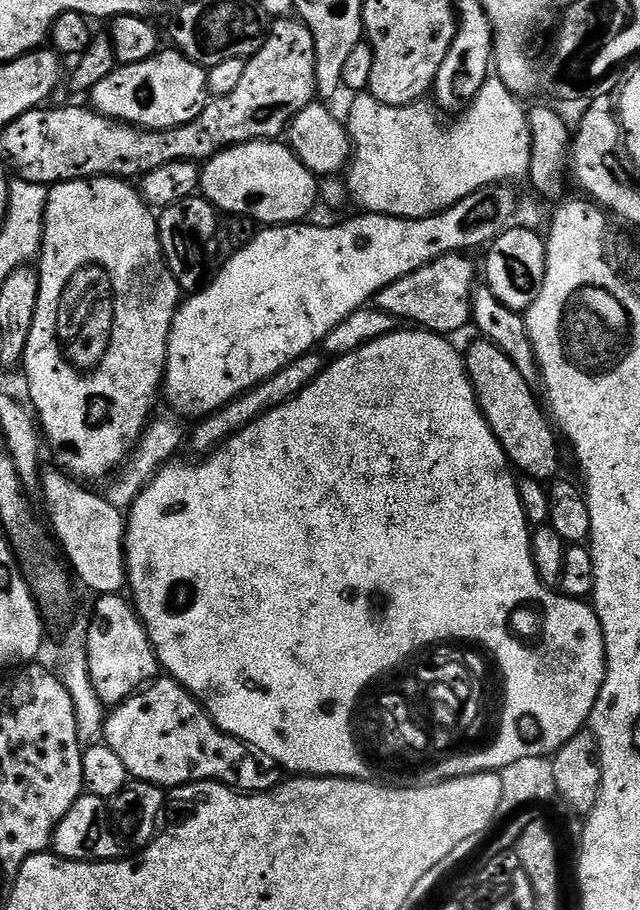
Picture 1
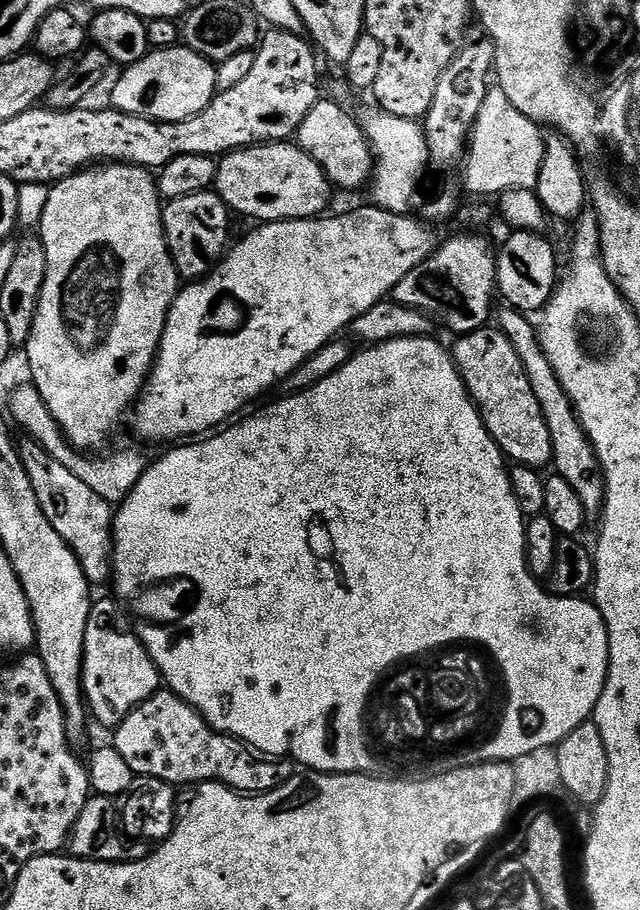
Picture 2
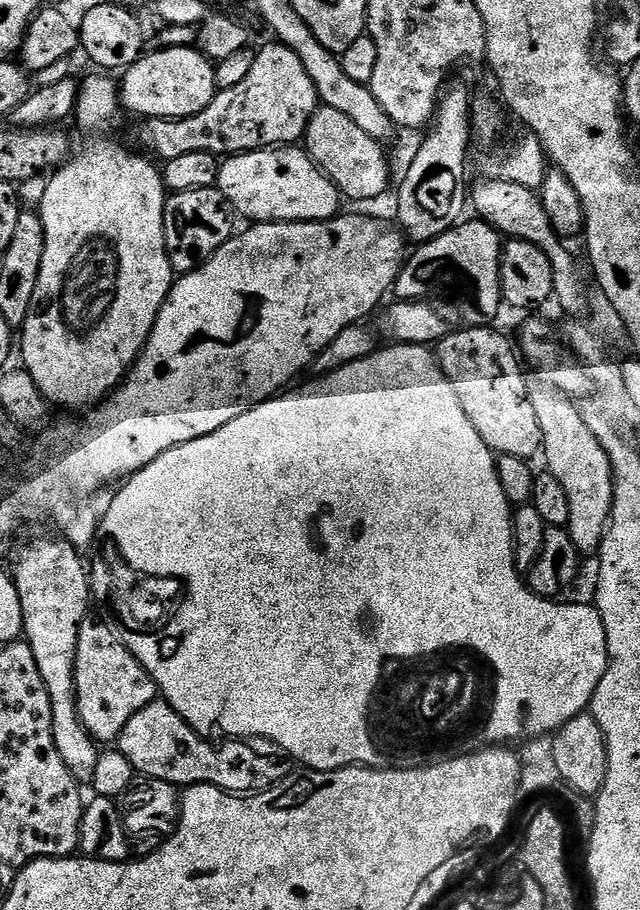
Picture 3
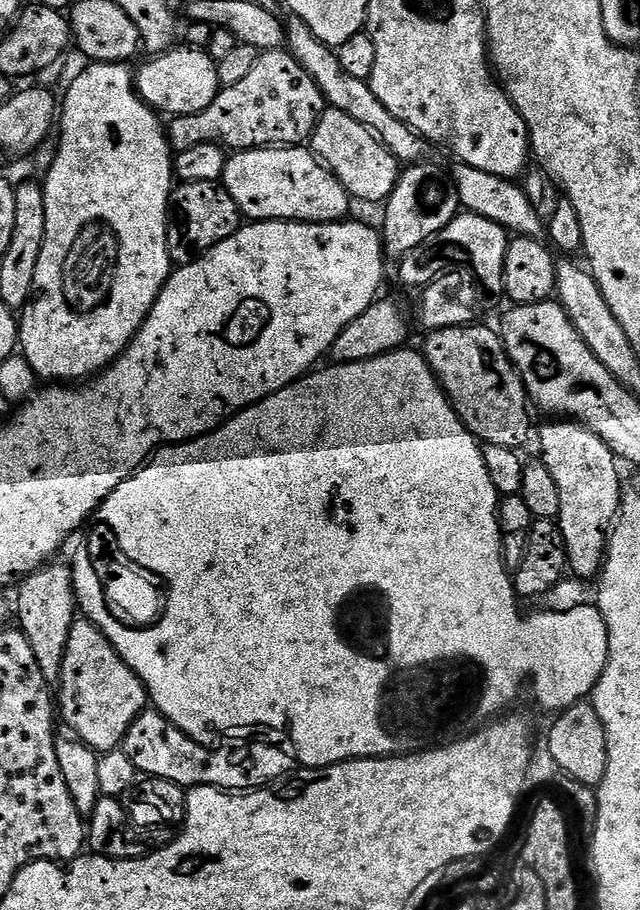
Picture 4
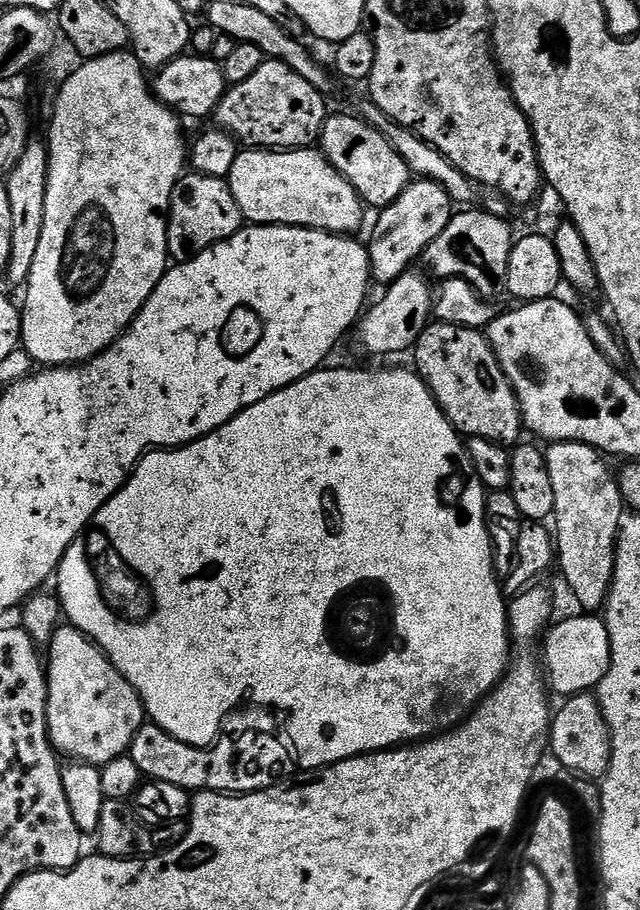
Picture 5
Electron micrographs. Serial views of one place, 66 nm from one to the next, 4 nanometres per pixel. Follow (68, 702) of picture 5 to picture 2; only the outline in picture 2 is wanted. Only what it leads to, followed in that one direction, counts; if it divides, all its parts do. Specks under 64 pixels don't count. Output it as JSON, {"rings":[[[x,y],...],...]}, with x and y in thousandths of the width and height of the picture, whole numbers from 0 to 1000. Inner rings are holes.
{"rings":[[[155,659],[145,663],[141,670],[141,679],[134,684],[134,703],[131,705],[131,735],[128,736],[128,749],[131,751],[131,773],[138,775],[142,790],[150,791],[159,799],[180,802],[184,797],[228,767],[252,759],[253,748],[250,738],[244,735],[244,729],[234,723],[234,719],[219,708],[219,703],[209,698],[208,691],[194,687],[188,673],[181,669],[183,660]]]}

